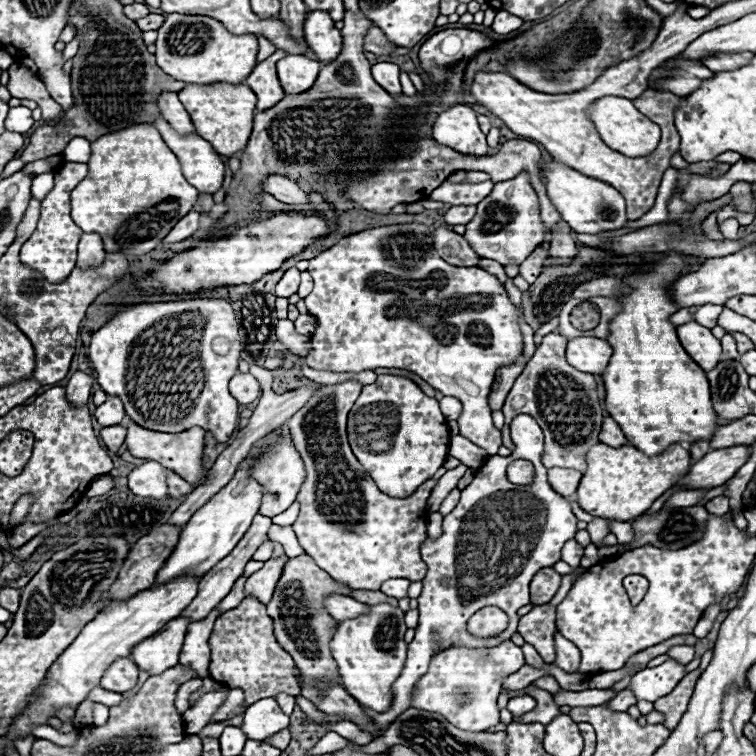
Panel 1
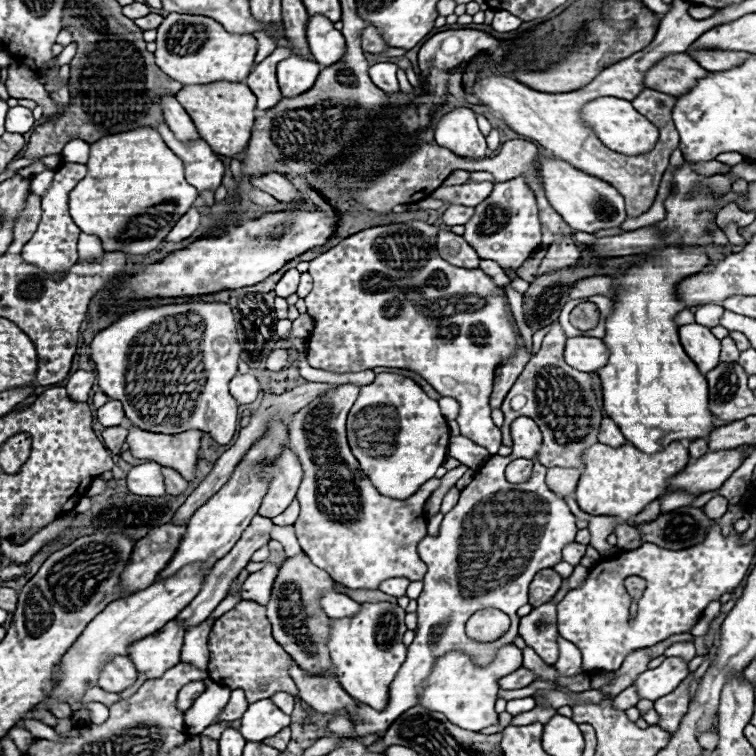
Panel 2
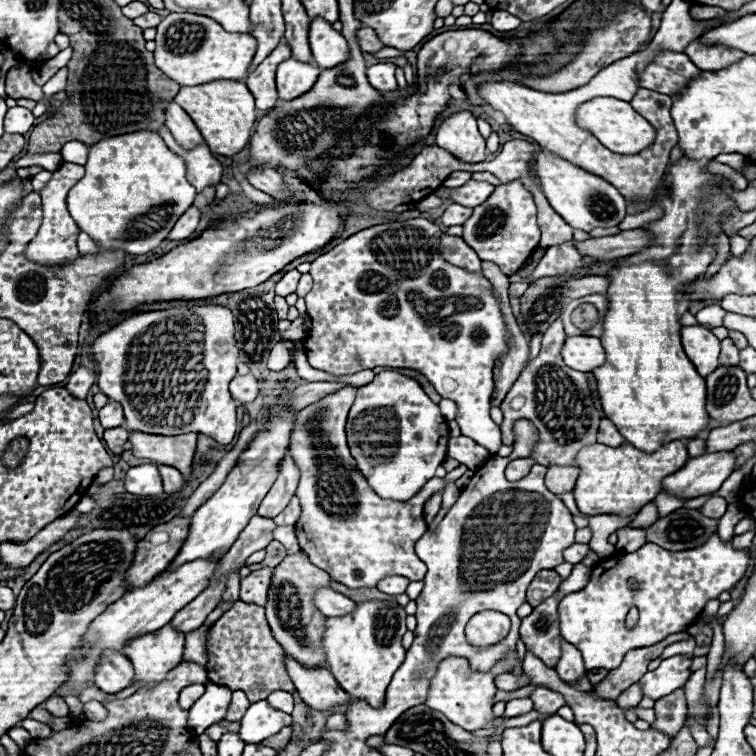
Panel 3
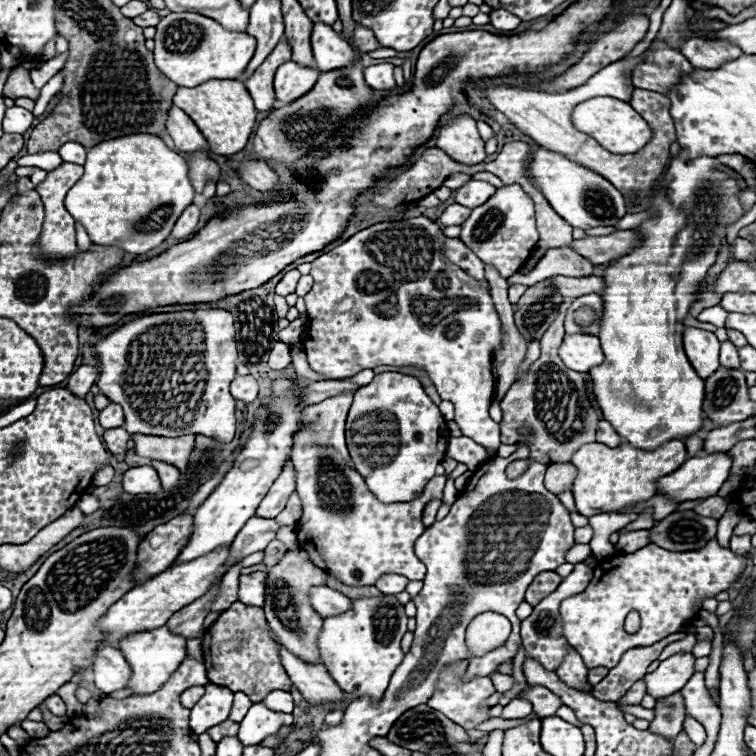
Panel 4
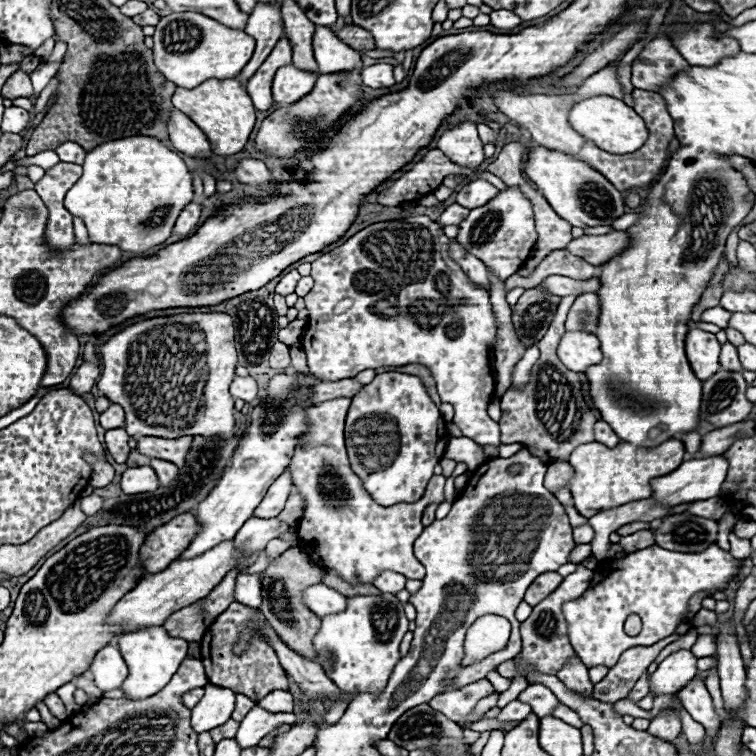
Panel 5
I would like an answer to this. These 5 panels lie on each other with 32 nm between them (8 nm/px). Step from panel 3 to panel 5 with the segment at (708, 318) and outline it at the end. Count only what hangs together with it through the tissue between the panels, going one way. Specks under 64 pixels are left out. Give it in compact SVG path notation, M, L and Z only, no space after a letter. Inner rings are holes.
M720 306L708 308L702 314L702 322L710 322L710 324L716 324L720 328L726 328L728 326L728 318L732 318L732 312L728 312L728 310L720 308Z

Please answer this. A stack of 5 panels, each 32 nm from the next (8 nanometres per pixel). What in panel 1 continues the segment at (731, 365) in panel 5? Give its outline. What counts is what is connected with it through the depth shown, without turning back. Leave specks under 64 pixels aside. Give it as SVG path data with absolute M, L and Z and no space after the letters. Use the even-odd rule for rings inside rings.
M726 334L722 338L722 358L738 358L738 350L736 350L736 340Z

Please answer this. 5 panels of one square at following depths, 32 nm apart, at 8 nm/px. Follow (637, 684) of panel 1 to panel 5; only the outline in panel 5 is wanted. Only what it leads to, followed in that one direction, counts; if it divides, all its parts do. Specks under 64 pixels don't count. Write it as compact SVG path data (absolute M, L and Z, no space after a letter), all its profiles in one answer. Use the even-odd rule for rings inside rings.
M678 650L672 652L668 658L664 658L658 666L658 670L650 676L652 694L676 694L684 684L688 684L696 670L696 656L690 650Z

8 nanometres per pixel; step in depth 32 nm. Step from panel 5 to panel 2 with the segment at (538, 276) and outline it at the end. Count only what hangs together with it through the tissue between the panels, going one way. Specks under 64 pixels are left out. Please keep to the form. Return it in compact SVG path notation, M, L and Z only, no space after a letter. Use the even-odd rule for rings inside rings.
M564 238L560 244L548 246L548 252L540 262L536 276L550 274L552 270L562 270L564 266L576 266L576 258L580 258L580 250L576 248L574 238Z

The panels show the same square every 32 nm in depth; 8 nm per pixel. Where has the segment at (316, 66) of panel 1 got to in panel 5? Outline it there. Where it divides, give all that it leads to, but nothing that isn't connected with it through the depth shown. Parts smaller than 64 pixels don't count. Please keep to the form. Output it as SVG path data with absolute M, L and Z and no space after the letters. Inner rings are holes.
M284 66L274 76L274 84L272 84L274 102L286 104L286 106L292 102L298 102L300 98L304 98L304 94L312 90L314 82L316 82L314 74L298 70L294 66Z

